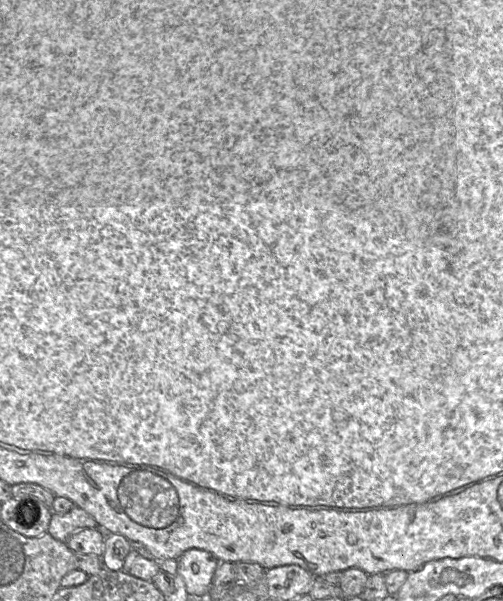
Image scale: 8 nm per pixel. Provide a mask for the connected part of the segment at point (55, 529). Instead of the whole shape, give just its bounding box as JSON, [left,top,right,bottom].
[48,506,99,542]

